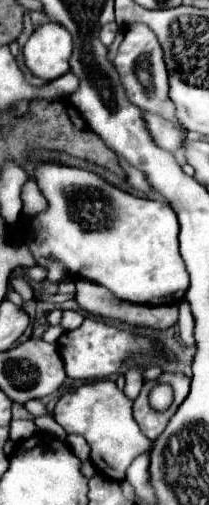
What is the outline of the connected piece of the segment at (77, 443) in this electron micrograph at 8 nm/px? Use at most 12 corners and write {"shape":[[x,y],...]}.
{"shape":[[68,436],[72,452],[86,460],[90,446],[82,436]]}

